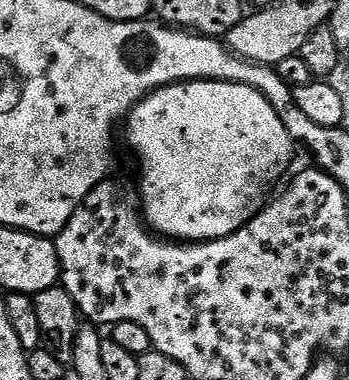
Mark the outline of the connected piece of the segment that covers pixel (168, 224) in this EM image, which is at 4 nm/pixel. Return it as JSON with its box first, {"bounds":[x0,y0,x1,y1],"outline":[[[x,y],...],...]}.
{"bounds":[127,81,295,243],"outline":[[[179,81],[176,85],[165,85],[161,89],[154,89],[153,92],[148,93],[130,111],[127,124],[129,124],[129,145],[137,152],[137,157],[141,160],[139,201],[143,206],[143,220],[154,233],[177,243],[214,241],[239,231],[252,217],[256,217],[265,208],[271,197],[269,192],[276,187],[277,180],[288,171],[289,164],[293,161],[295,143],[291,139],[291,135],[287,135],[287,127],[283,127],[279,115],[275,115],[275,107],[271,107],[271,103],[267,103],[267,99],[263,99],[263,95],[259,95],[259,91],[246,85],[219,83],[218,81]]]}

